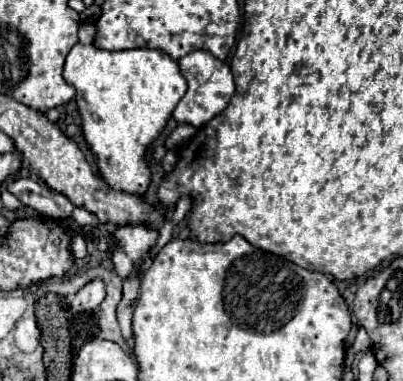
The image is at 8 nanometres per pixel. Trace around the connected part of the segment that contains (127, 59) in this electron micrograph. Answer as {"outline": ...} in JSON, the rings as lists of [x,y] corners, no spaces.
{"outline":[[[93,23],[79,29],[79,43],[69,51],[63,75],[65,81],[73,85],[77,91],[75,101],[79,107],[85,141],[89,143],[89,149],[97,155],[99,171],[103,179],[113,189],[127,191],[127,193],[145,193],[151,181],[149,179],[151,171],[145,163],[145,149],[151,141],[157,139],[157,135],[167,125],[171,111],[187,91],[187,81],[179,69],[179,63],[173,61],[161,49],[141,47],[141,49],[127,49],[127,51],[103,51],[93,47],[93,35],[95,35]]]}

